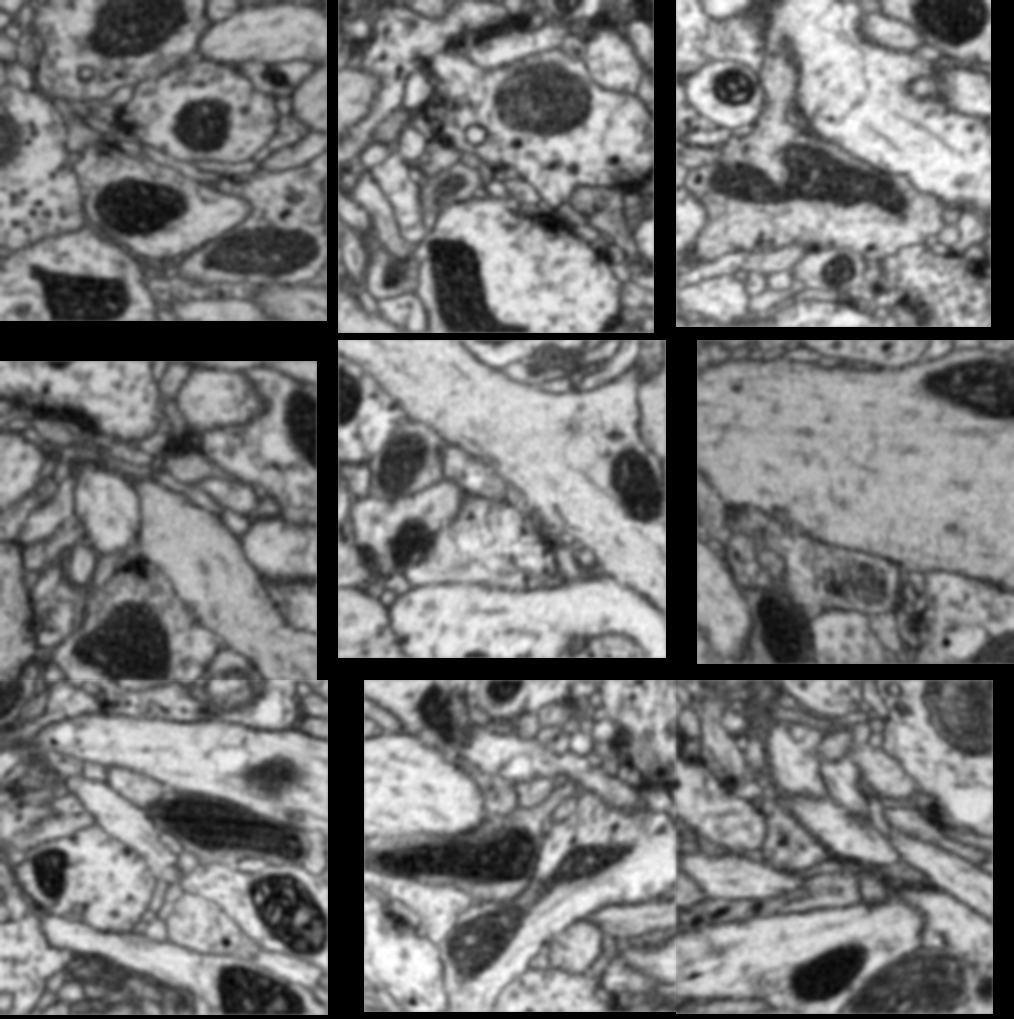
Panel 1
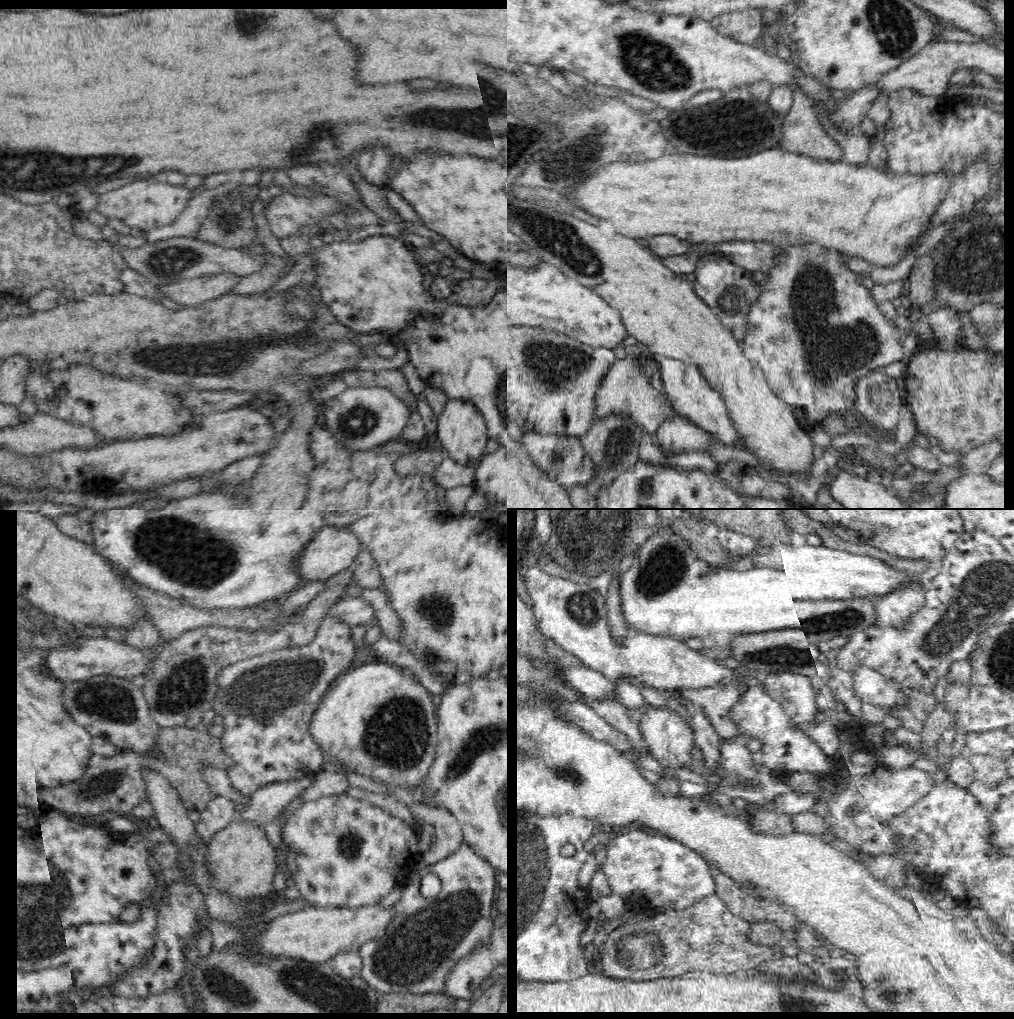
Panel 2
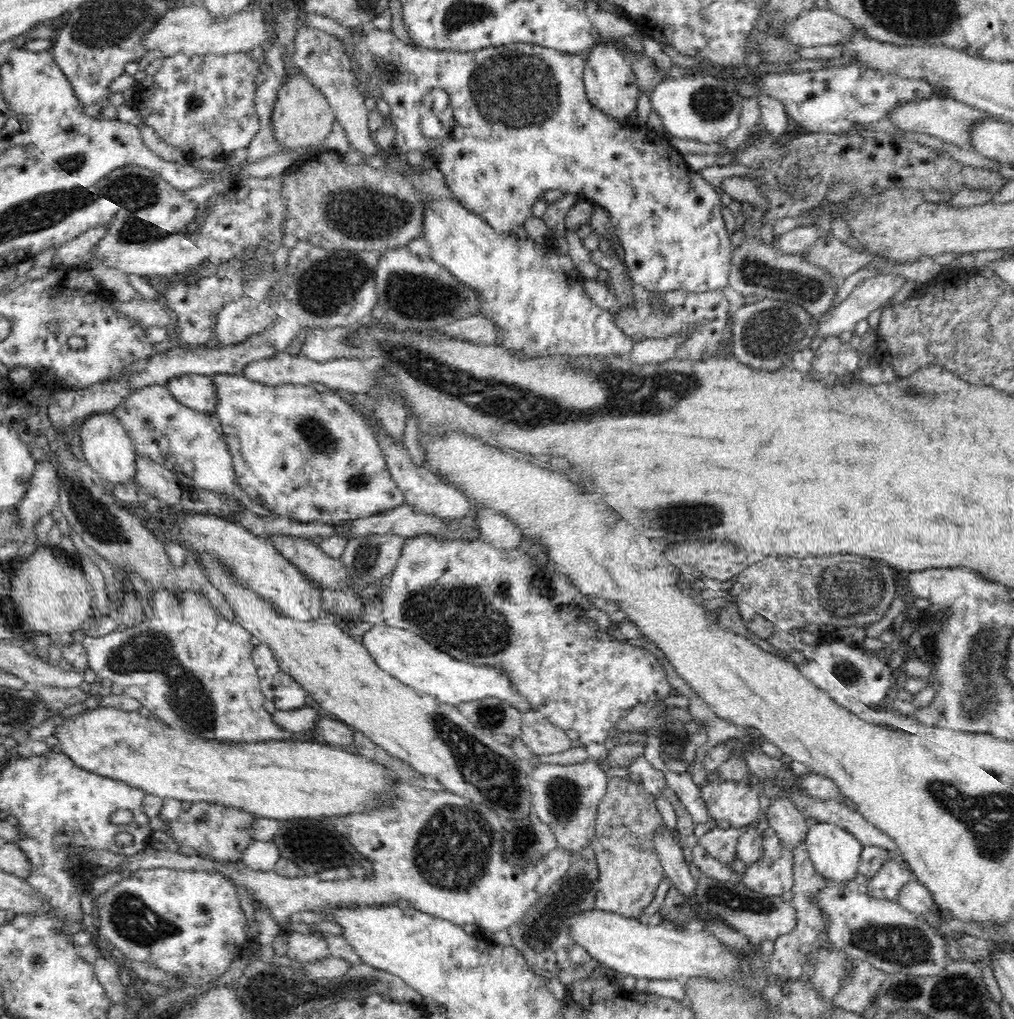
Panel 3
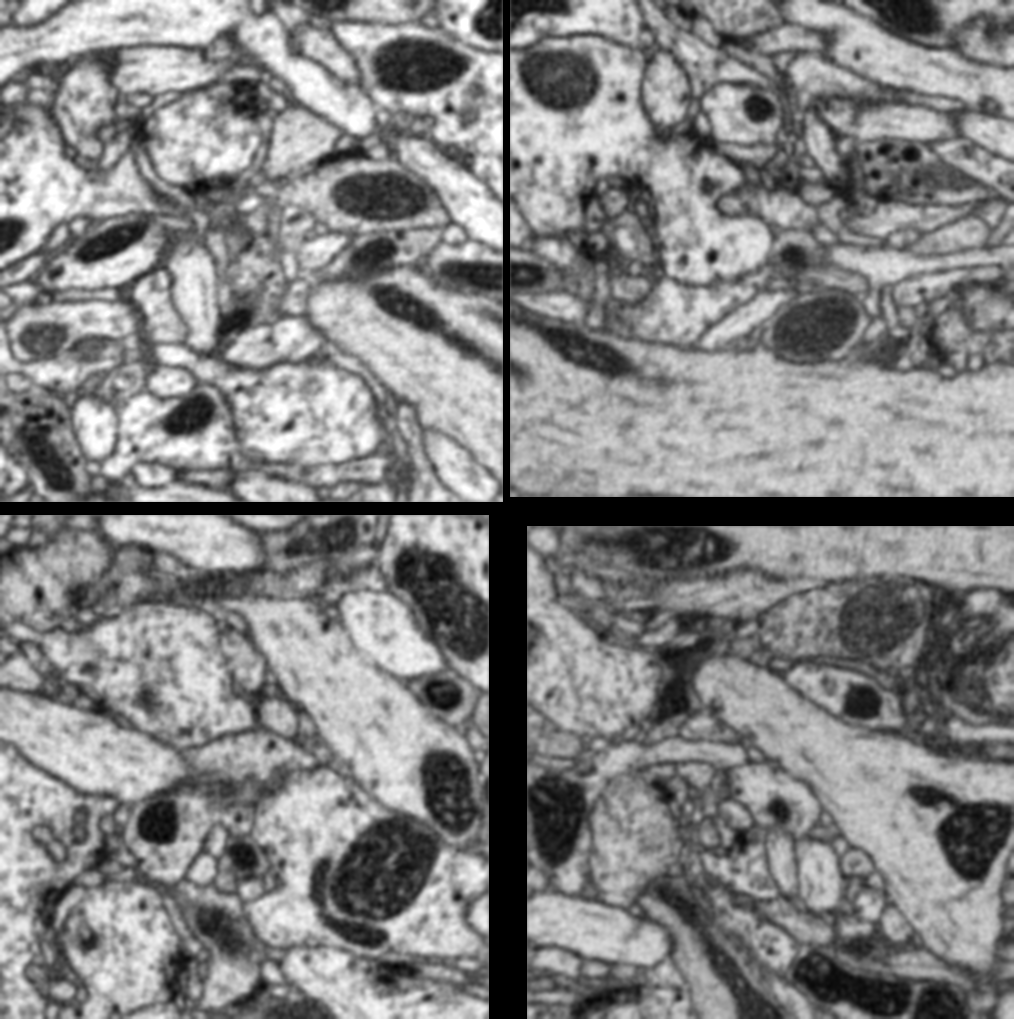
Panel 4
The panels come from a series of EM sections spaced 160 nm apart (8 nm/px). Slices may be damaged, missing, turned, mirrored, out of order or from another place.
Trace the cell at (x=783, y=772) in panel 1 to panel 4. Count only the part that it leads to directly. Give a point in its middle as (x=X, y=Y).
(x=821, y=882)

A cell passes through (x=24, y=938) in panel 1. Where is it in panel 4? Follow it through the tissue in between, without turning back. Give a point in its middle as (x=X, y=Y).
(x=10, y=885)

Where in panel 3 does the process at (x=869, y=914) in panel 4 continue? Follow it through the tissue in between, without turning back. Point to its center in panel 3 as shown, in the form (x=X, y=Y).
(x=887, y=884)

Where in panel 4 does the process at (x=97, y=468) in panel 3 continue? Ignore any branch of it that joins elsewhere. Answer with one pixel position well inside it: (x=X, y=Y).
(x=94, y=421)

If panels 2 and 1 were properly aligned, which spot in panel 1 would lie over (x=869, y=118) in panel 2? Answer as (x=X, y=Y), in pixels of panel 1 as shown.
(x=86, y=805)

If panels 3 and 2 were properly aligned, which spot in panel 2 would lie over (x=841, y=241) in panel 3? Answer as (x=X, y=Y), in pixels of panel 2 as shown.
(x=171, y=305)

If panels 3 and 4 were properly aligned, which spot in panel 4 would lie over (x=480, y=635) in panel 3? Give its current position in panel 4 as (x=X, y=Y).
(x=463, y=613)

